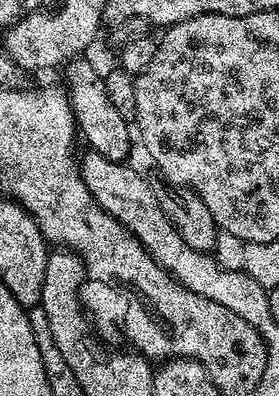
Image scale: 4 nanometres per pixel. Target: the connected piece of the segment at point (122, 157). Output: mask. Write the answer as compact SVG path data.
M87 59L68 61L65 66L65 72L67 72L65 88L67 98L71 101L71 110L75 115L78 132L81 134L82 140L83 137L87 140L86 148L90 152L105 155L105 159L110 161L126 162L127 156L131 153L132 126L129 124L128 118L123 117L121 111L117 111L117 107L113 107L113 102L109 100L103 82L104 74L95 70L93 62L83 60Z

